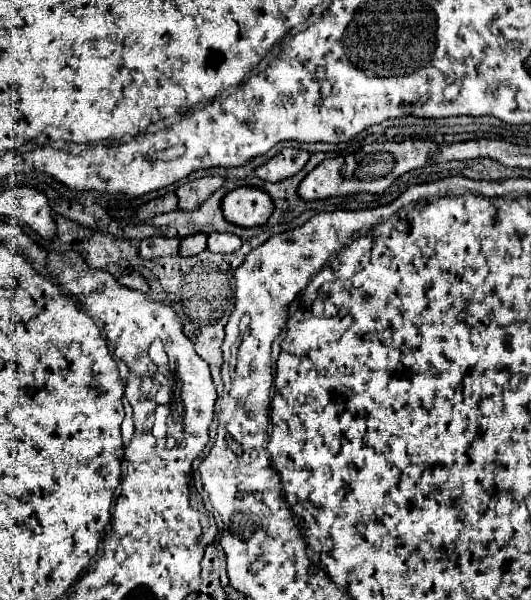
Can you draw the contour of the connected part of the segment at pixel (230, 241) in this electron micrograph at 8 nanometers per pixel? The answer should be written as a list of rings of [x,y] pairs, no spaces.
[[[212,233],[208,235],[208,249],[214,253],[234,253],[242,245],[238,235],[232,233]]]

